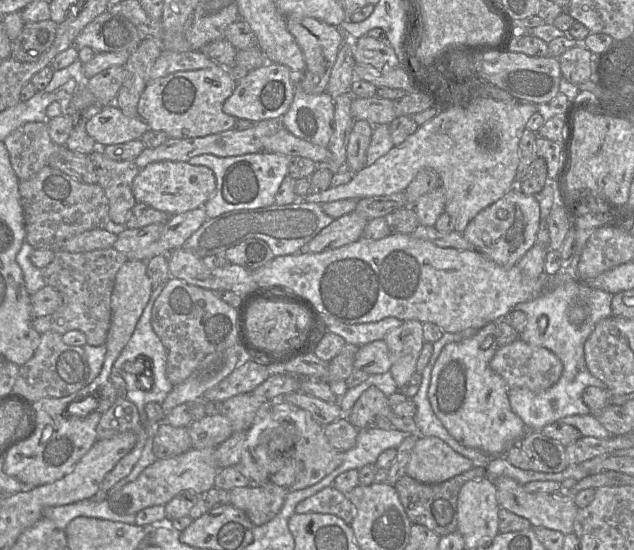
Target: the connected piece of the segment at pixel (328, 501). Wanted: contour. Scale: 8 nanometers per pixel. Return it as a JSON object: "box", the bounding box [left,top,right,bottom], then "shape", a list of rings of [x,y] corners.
{"box":[295,486,355,526],"shape":[[[328,486],[299,502],[295,507],[295,513],[332,514],[350,526],[355,515],[355,509],[344,494],[335,489],[334,486]]]}

